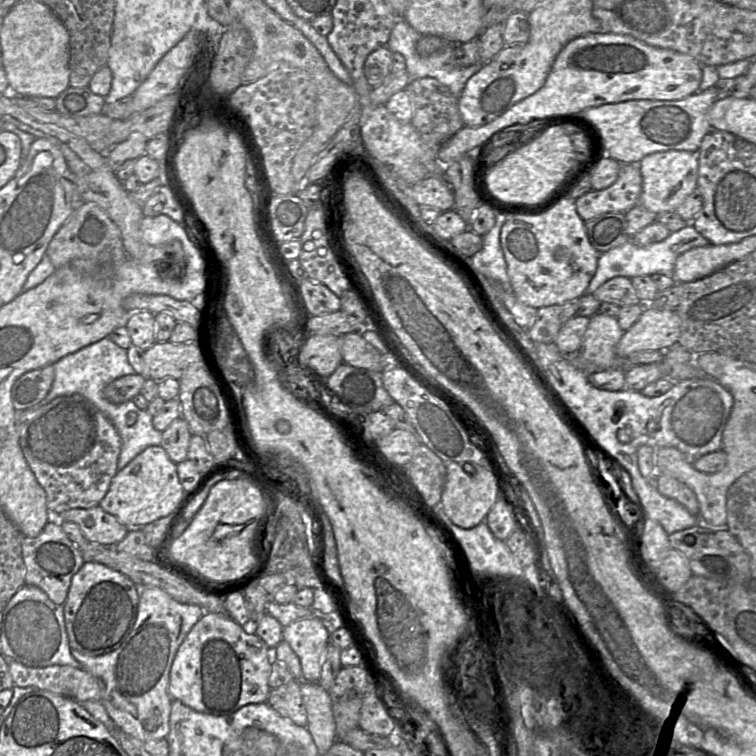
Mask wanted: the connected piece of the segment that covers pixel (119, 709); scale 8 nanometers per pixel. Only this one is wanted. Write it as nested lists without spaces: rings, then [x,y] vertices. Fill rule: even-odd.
[[[139,588],[136,620],[116,650],[90,656],[71,648],[72,656],[102,682],[101,703],[117,729],[140,741],[166,738],[173,700],[168,693],[171,665],[184,638],[203,614],[199,606],[178,602],[159,588]]]

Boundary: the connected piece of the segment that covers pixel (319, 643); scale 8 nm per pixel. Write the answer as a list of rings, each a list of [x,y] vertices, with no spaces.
[[[318,617],[295,621],[283,628],[282,639],[298,656],[302,680],[318,683],[330,633]]]

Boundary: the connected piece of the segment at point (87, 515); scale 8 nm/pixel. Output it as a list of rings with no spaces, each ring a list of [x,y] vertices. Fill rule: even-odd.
[[[99,505],[64,511],[59,515],[58,521],[77,524],[89,543],[103,546],[115,546],[128,533],[126,525]]]

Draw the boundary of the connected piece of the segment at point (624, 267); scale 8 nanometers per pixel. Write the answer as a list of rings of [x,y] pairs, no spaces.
[[[691,223],[684,228],[670,233],[670,235],[656,243],[637,245],[631,240],[625,244],[600,254],[597,270],[590,281],[584,295],[593,294],[601,285],[614,277],[627,277],[629,279],[642,275],[662,274],[673,276],[677,257],[695,247],[710,245],[709,240],[703,237]]]

